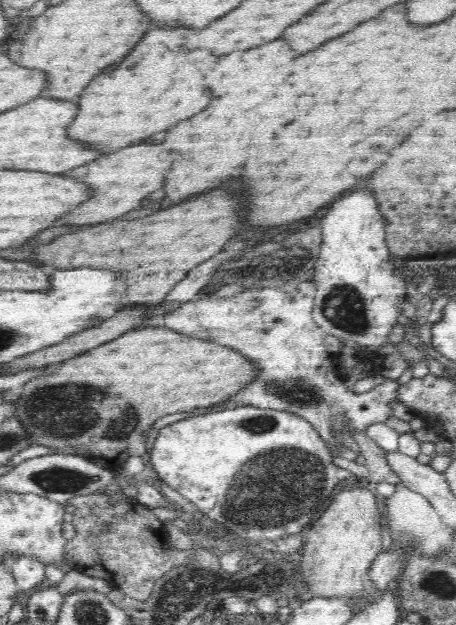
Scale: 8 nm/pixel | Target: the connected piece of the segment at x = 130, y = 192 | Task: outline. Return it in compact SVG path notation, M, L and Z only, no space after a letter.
M138 143L138 145L130 145L126 149L108 153L88 165L82 165L80 169L62 173L64 177L72 177L72 179L88 185L92 195L84 205L80 205L78 209L64 215L58 223L62 223L62 225L94 225L94 223L104 223L108 219L116 219L116 217L132 211L134 207L140 205L140 201L148 193L162 187L166 167L172 161L176 161L176 157L168 151L164 151L162 147L148 149L148 147L144 147L144 143Z

